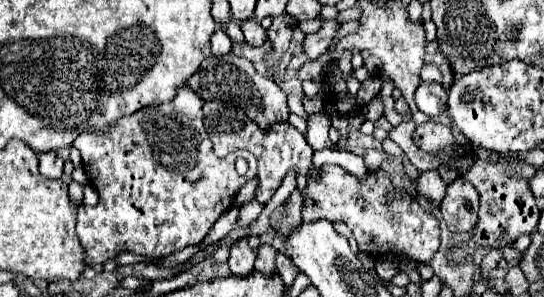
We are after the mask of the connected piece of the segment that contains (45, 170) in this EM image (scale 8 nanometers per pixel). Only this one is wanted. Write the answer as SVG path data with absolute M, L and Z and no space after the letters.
M41 153L39 155L39 171L47 179L61 179L63 159L57 153Z

